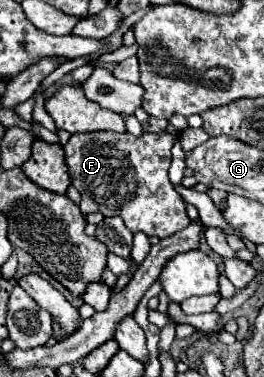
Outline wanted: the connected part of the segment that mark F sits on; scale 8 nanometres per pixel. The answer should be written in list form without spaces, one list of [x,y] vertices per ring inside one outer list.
[[[115,131],[71,135],[63,145],[63,151],[71,185],[81,193],[81,213],[101,213],[105,217],[117,215],[133,233],[141,231],[159,239],[185,229],[191,223],[185,211],[185,201],[167,177],[173,141],[175,137],[167,131],[143,133],[141,137]]]

